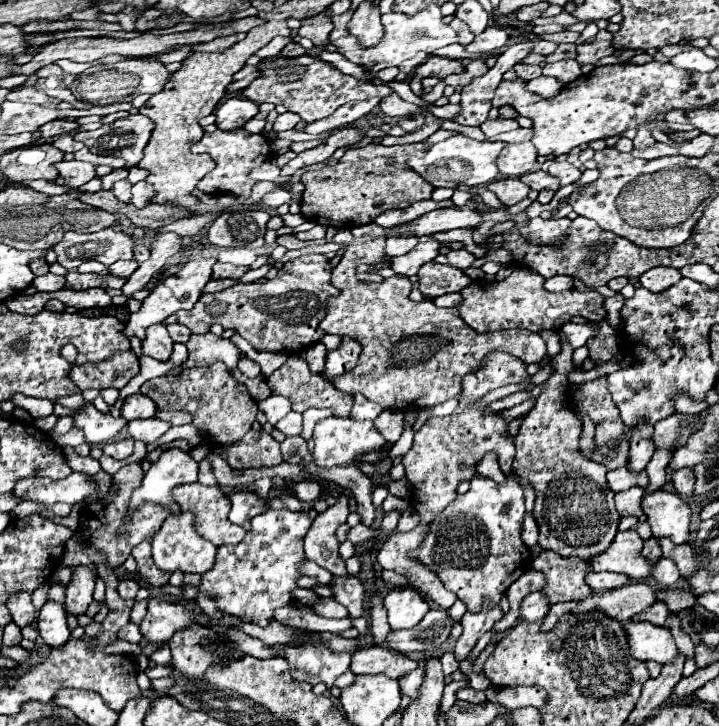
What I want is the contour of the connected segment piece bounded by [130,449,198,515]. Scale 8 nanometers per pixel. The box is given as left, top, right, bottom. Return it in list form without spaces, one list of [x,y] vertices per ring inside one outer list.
[[[168,449],[160,455],[156,463],[146,471],[142,485],[132,493],[130,511],[136,511],[142,503],[158,503],[170,509],[170,513],[180,513],[180,507],[172,503],[170,489],[182,483],[194,483],[198,477],[198,463],[182,449]]]

